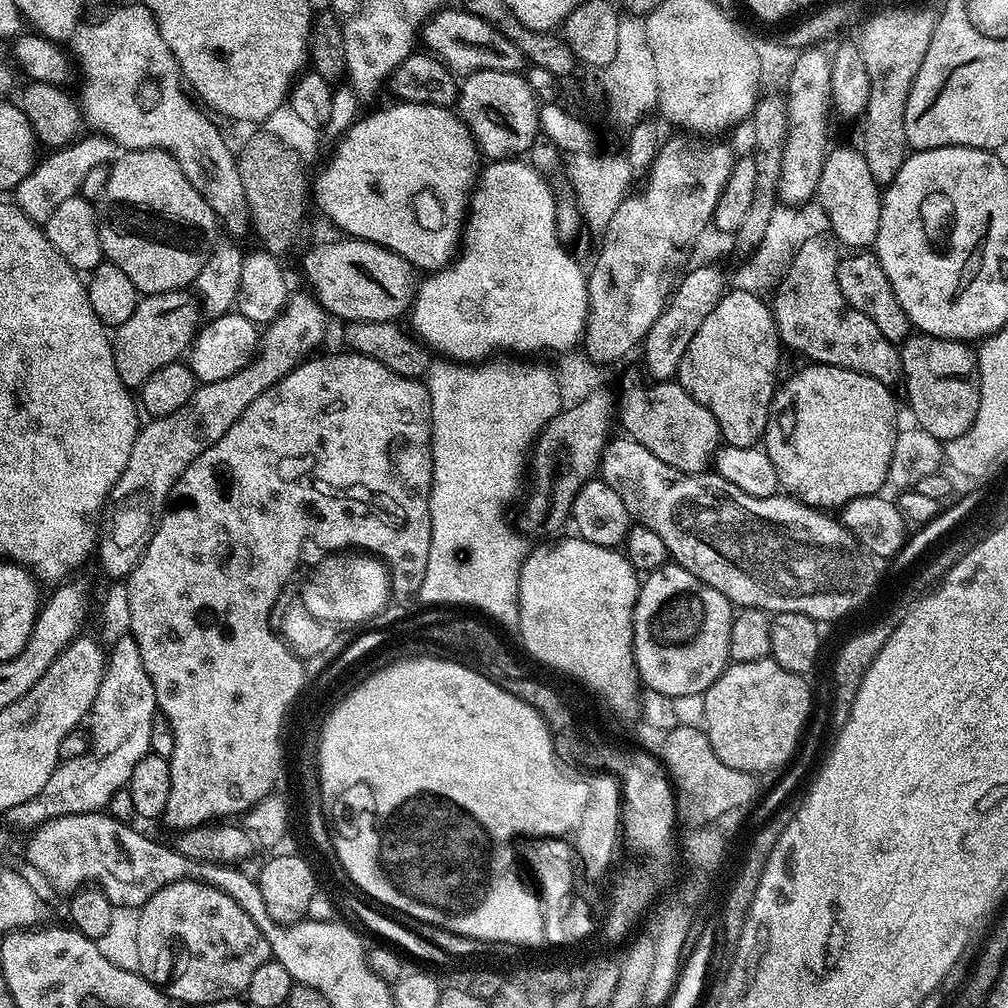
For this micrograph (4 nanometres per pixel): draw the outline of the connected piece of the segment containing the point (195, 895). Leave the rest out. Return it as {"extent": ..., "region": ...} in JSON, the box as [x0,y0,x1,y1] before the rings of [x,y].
{"extent":[139,880,272,1006],"region":[[[175,880],[162,886],[162,890],[154,893],[139,911],[139,973],[172,1002],[181,1000],[184,1004],[207,1006],[210,1002],[237,999],[247,993],[254,970],[258,970],[258,966],[262,966],[262,962],[272,955],[262,930],[254,926],[250,914],[246,914],[246,910],[242,910],[234,898],[200,880]]]}

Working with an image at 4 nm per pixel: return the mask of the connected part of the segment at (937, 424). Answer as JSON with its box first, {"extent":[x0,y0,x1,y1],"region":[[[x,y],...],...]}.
{"extent":[899,334,979,442],"region":[[[923,334],[909,335],[899,345],[902,385],[908,391],[915,423],[942,442],[966,434],[978,414],[979,366],[977,353],[962,340],[947,340]]]}

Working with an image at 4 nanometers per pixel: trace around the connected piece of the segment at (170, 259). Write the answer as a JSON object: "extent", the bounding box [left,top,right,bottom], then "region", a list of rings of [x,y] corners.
{"extent":[94,149,218,296],"region":[[[162,149],[121,151],[111,161],[106,190],[94,207],[104,260],[118,266],[134,282],[137,293],[146,296],[195,285],[218,239],[215,213],[182,174],[178,162]]]}

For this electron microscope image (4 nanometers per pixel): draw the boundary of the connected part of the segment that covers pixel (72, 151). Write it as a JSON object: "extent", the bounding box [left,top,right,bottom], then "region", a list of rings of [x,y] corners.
{"extent":[14,134,114,226],"region":[[[88,134],[85,140],[77,139],[65,147],[49,151],[47,155],[45,160],[43,157],[37,163],[30,174],[26,174],[26,178],[22,178],[22,182],[18,182],[14,190],[16,207],[41,226],[48,221],[50,214],[54,214],[54,210],[58,210],[58,206],[62,206],[62,202],[66,202],[66,198],[79,193],[82,178],[86,178],[92,167],[108,164],[113,159],[114,145],[103,135]]]}

